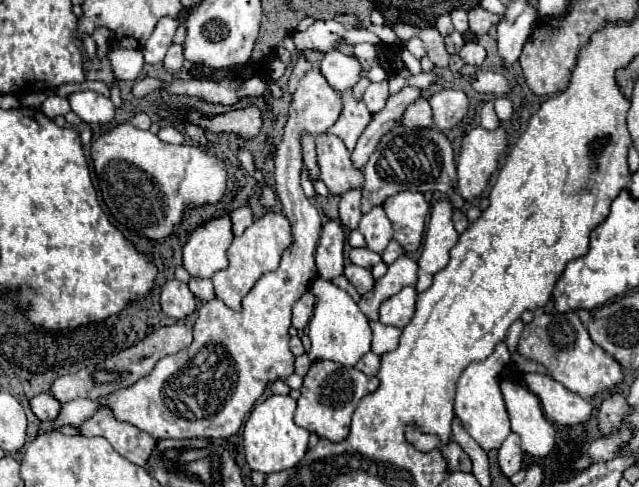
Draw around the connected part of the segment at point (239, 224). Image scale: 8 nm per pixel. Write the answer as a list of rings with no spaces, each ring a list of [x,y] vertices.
[[[247,203],[241,205],[237,211],[231,213],[231,219],[233,219],[233,235],[241,235],[253,223],[251,207]]]

